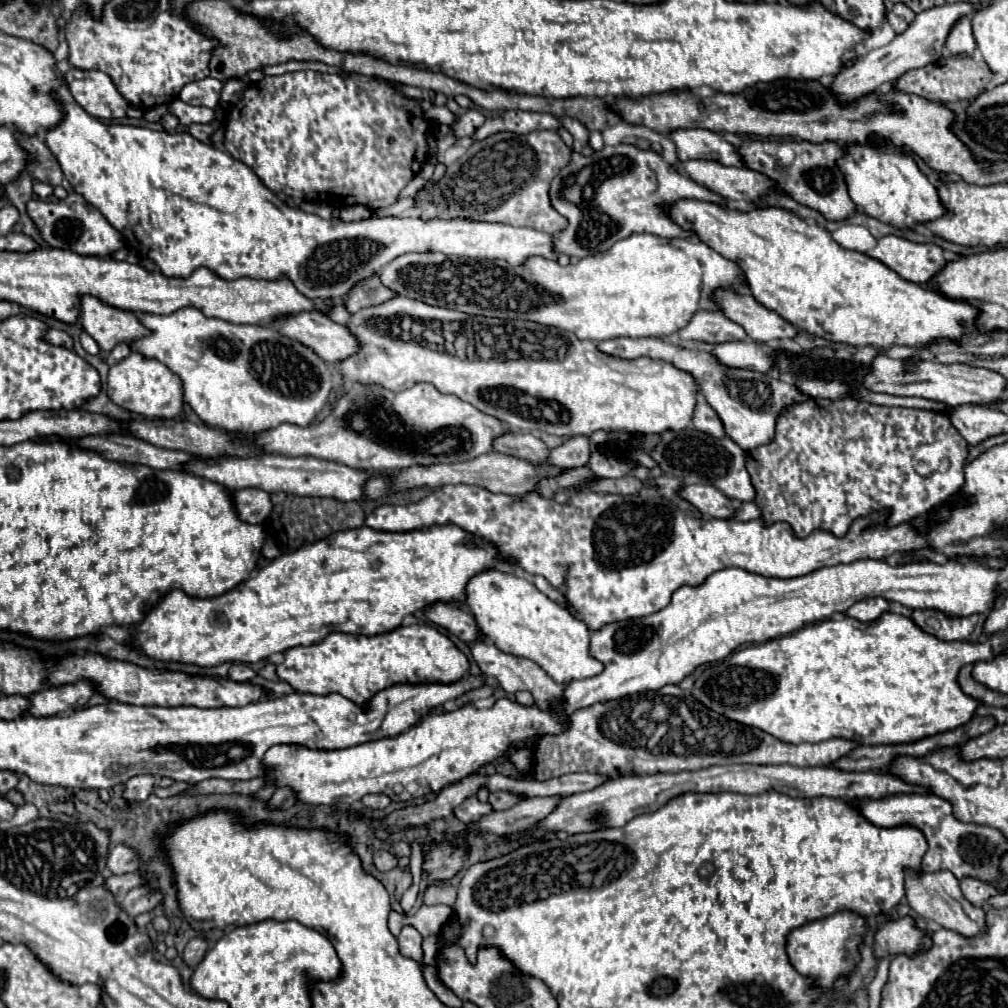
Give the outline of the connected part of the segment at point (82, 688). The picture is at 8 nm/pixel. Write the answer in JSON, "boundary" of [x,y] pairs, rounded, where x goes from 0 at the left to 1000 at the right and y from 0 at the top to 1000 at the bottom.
{"boundary":[[[78,676],[72,680],[63,682],[51,682],[43,684],[29,693],[29,705],[31,711],[55,711],[64,705],[76,705],[80,703],[88,691],[94,688],[92,680],[88,676]]]}

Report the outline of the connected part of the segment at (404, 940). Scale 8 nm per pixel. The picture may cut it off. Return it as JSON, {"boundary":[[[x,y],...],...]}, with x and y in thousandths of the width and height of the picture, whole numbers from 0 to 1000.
{"boundary":[[[402,918],[398,922],[398,926],[394,928],[394,936],[396,936],[396,943],[402,947],[402,949],[408,949],[412,953],[418,953],[418,926],[408,920],[408,918]]]}

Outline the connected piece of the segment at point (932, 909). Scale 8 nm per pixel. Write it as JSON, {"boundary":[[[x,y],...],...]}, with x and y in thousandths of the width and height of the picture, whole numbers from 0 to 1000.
{"boundary":[[[900,864],[898,868],[898,884],[904,902],[922,916],[922,922],[945,922],[957,930],[969,928],[977,920],[977,904],[973,900],[965,900],[961,894],[955,892],[951,874],[941,864],[930,866],[914,866],[908,868]]]}

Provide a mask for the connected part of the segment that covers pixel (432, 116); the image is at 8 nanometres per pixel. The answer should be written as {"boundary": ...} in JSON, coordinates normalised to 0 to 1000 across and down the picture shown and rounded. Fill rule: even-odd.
{"boundary":[[[429,104],[422,113],[427,120],[443,123],[444,125],[451,120],[451,114],[442,105]]]}

